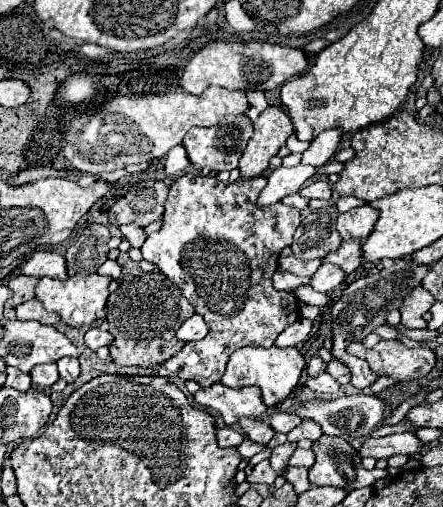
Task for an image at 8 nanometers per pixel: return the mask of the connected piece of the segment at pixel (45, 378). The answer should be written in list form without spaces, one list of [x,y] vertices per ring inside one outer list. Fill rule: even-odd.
[[[39,364],[31,370],[31,378],[33,378],[33,384],[37,388],[51,388],[57,380],[59,380],[59,374],[57,374],[57,364]]]

